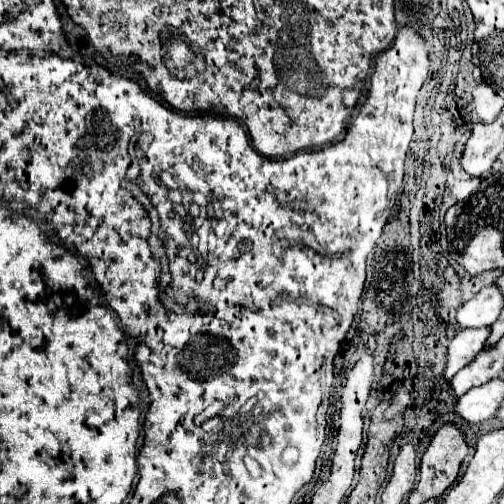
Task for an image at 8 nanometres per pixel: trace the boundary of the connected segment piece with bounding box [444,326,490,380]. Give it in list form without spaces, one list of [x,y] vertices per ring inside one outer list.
[[[490,326],[486,328],[468,328],[460,330],[448,348],[448,364],[444,370],[446,380],[450,380],[456,372],[460,372],[468,362],[476,358],[476,354],[484,348],[484,342],[488,340]]]

